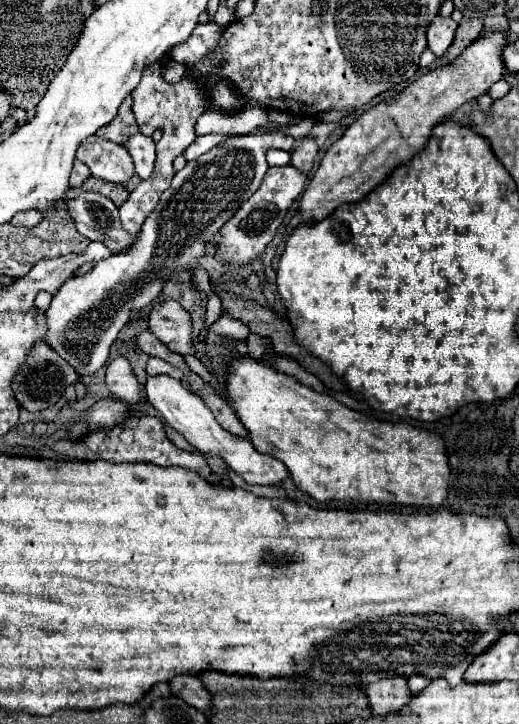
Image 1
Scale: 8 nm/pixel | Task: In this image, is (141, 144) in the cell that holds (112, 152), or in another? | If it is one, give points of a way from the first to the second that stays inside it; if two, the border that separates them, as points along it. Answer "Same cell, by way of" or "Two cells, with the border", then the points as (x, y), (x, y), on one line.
Two cells, with the border (124, 144), (126, 146), (126, 149), (130, 152), (130, 155), (132, 156), (135, 165), (135, 174)

